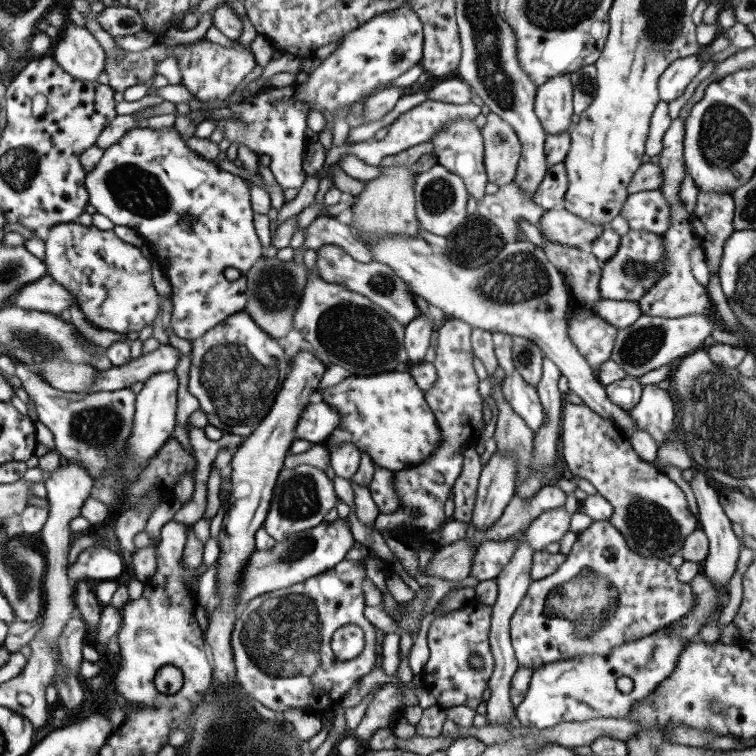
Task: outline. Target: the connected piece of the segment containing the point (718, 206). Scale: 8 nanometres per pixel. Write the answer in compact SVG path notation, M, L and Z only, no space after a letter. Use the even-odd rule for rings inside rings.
M699 190L693 212L688 215L689 224L693 227L697 245L704 253L710 275L717 272L725 240L734 231L733 211L731 194Z

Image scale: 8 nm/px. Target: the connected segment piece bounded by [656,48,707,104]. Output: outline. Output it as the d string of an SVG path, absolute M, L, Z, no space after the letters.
M704 48L698 54L677 58L670 62L660 74L656 87L659 101L667 104L683 94L687 84L700 71L707 59Z

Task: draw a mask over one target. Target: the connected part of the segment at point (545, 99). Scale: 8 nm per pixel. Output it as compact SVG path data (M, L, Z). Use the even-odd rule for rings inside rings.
M568 74L549 78L536 87L533 111L545 135L561 133L571 127L572 90Z

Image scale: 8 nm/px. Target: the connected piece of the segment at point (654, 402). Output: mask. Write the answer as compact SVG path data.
M645 385L641 389L639 402L626 411L638 428L651 436L656 447L661 446L665 439L670 439L676 414L667 390L657 385Z

